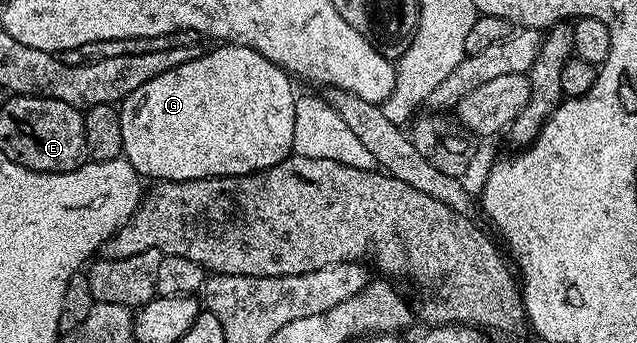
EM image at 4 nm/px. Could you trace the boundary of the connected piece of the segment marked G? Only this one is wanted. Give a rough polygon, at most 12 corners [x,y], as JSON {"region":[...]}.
{"region":[[218,44],[120,102],[154,182],[293,153],[294,82]]}

